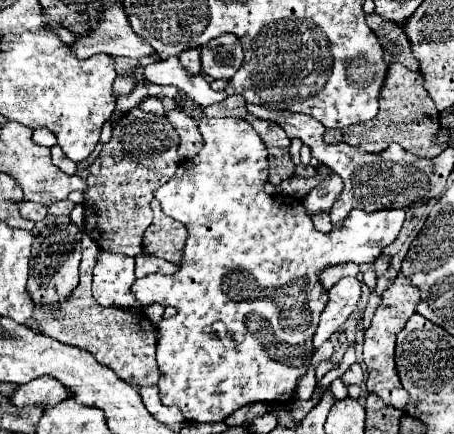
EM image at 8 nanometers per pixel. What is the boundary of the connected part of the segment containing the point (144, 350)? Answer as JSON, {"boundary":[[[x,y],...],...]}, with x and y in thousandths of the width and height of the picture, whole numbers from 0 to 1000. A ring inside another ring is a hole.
{"boundary":[[[181,537],[181,599],[174,615],[174,657],[161,675],[134,694],[121,712],[95,717],[90,703],[73,707],[73,740],[95,772],[108,772],[134,790],[165,795],[192,804],[209,818],[209,827],[236,846],[244,846],[267,873],[289,882],[293,892],[346,887],[355,859],[341,832],[346,800],[346,758],[319,735],[315,721],[293,721],[267,707],[222,707],[200,680],[203,629],[214,604],[218,569],[196,541]]]}

